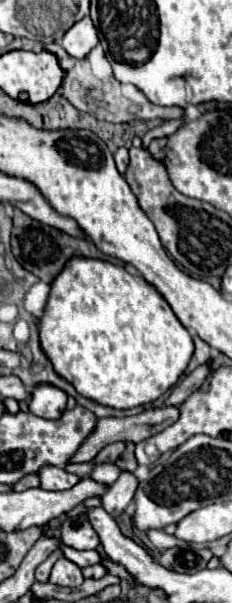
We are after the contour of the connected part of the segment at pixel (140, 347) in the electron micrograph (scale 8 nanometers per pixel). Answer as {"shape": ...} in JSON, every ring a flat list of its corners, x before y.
{"shape":[[72,256,60,276,50,284,44,314,38,320,40,346,54,366,54,372,68,380,78,394,110,408,134,408,160,398,186,370,194,344,178,322,168,302,142,276,126,272,124,266,106,260]]}

